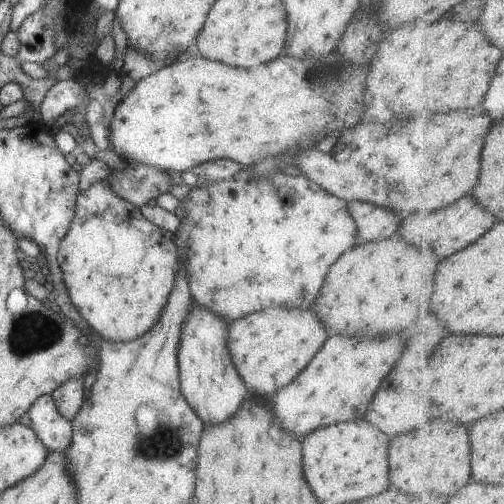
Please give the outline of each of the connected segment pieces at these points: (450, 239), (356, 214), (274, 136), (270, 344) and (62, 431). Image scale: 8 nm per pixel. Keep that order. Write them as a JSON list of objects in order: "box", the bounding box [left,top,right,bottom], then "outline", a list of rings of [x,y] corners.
[{"box":[401,196,498,258],"outline":[[[473,196],[461,198],[461,202],[455,202],[451,206],[421,214],[409,214],[401,222],[401,238],[413,246],[433,246],[441,258],[449,258],[455,252],[463,250],[465,246],[479,240],[483,234],[491,230],[498,222],[498,218],[484,206],[479,206],[479,201]]]},{"box":[346,201,399,242],"outline":[[[346,201],[347,210],[355,223],[357,232],[355,242],[377,240],[379,236],[391,236],[399,228],[399,218],[387,208],[379,208],[361,201]]]},{"box":[109,48,368,173],"outline":[[[335,48],[326,55],[309,55],[302,59],[279,54],[267,62],[261,63],[259,66],[252,66],[249,69],[227,66],[219,61],[212,61],[201,56],[189,56],[189,58],[181,61],[173,61],[135,83],[134,88],[121,99],[114,109],[113,116],[109,121],[109,142],[111,143],[113,152],[122,160],[143,163],[144,165],[149,165],[165,172],[175,171],[182,173],[192,166],[197,166],[202,162],[213,159],[229,159],[242,167],[251,167],[264,158],[275,157],[280,153],[291,153],[298,147],[313,146],[317,140],[334,131],[342,131],[343,129],[355,126],[362,118],[362,98],[364,96],[364,88],[366,87],[364,82],[367,73],[368,64],[356,65],[351,61],[346,61],[342,59],[340,52],[336,51]]]},{"box":[226,306,327,398],"outline":[[[278,306],[253,311],[229,321],[226,347],[247,390],[257,396],[270,398],[307,366],[326,338],[327,330],[321,326],[313,311]]]},{"box":[26,393,72,451],"outline":[[[50,393],[38,396],[26,410],[30,426],[48,451],[65,451],[72,435],[70,420],[57,412]]]}]

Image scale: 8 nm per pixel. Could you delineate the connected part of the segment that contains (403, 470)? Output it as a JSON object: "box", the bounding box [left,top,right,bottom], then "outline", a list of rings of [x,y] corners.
{"box":[387,420,471,496],"outline":[[[433,420],[427,428],[427,424],[421,424],[421,428],[413,428],[405,434],[397,434],[391,438],[391,446],[387,450],[387,462],[389,462],[389,482],[397,490],[405,494],[449,494],[455,496],[463,486],[471,480],[471,442],[469,432],[465,426],[453,422],[453,420]]]}

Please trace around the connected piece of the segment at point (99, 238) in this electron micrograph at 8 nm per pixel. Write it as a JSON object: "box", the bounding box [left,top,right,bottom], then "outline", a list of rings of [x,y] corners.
{"box":[56,180,179,342],"outline":[[[97,180],[76,196],[73,218],[59,241],[56,260],[65,293],[81,318],[106,341],[129,342],[160,317],[174,285],[179,256],[172,233],[150,223],[138,206],[117,196],[107,180]]]}

